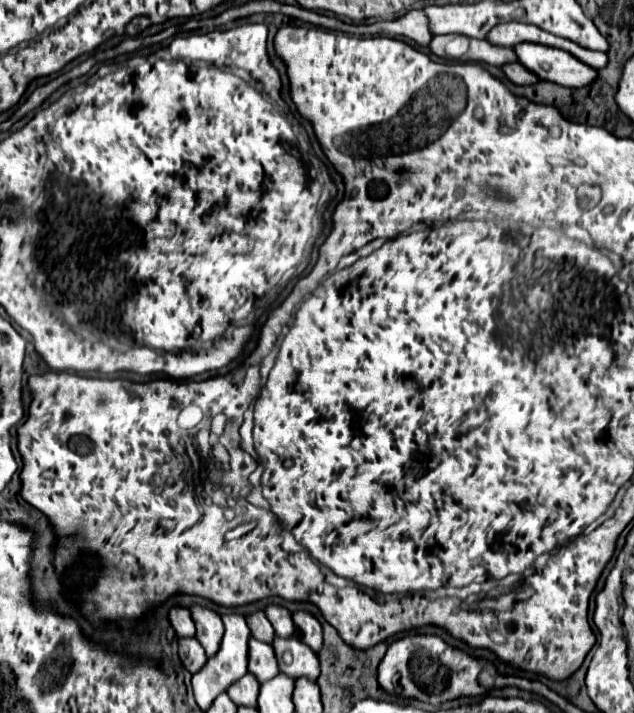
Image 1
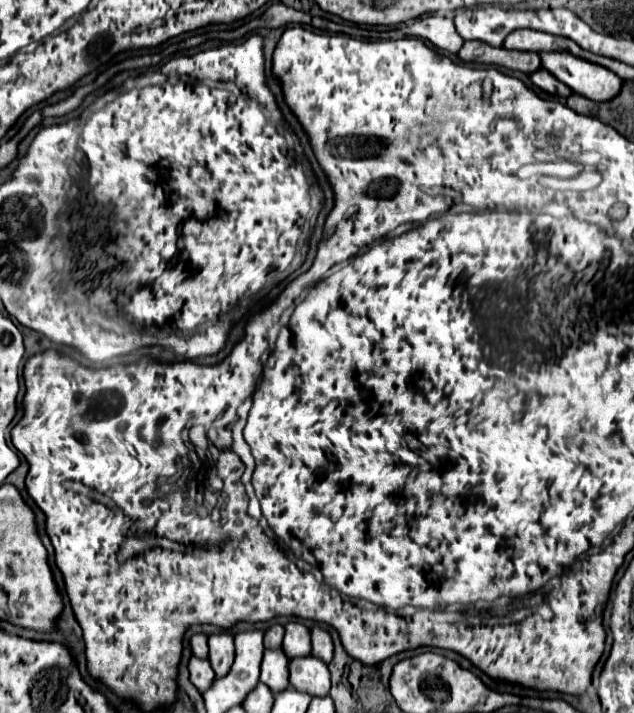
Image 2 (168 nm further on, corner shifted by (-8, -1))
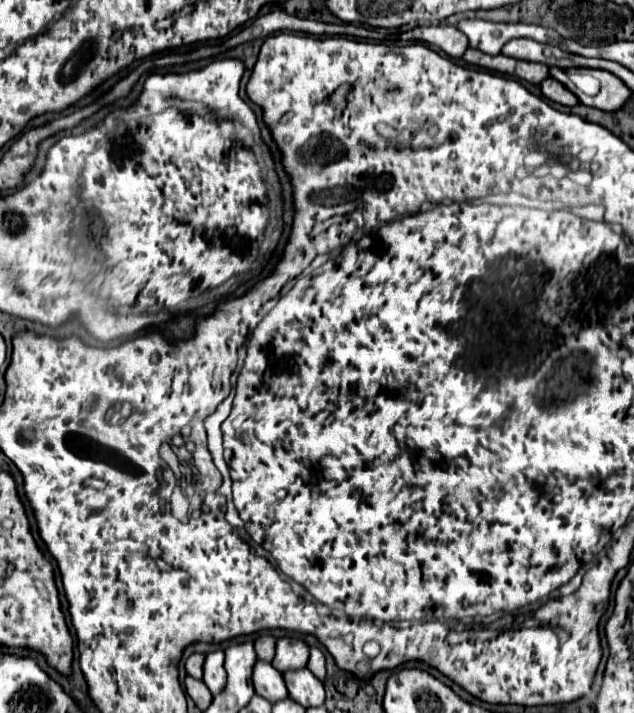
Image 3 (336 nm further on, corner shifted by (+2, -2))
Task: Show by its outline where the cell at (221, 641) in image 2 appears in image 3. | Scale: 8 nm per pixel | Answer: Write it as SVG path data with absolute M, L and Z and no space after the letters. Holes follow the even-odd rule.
M216 650L206 656L204 664L204 684L216 696L226 686L226 670L224 670L224 652Z

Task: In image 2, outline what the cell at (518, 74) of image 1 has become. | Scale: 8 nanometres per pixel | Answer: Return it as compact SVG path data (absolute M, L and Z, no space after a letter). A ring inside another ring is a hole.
M544 69L534 71L534 73L530 75L530 81L532 81L536 87L540 87L542 91L550 93L550 95L568 97L568 95L572 93L572 89L570 89L570 87L566 87L564 83L560 83L554 75L550 75L550 73L548 73L548 71L544 71Z

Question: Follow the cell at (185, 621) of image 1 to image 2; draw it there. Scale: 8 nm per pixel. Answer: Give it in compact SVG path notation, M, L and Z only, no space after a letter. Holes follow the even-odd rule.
M194 633L190 637L190 645L192 645L192 653L196 657L206 657L208 655L208 637L204 633Z

